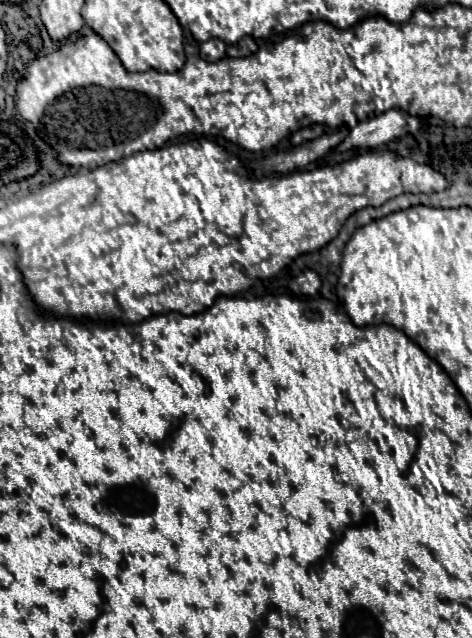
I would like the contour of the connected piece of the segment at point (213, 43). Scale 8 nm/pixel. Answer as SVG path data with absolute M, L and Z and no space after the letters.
M212 38L212 40L206 40L200 44L200 56L208 62L216 62L220 58L226 56L226 44L218 38Z

